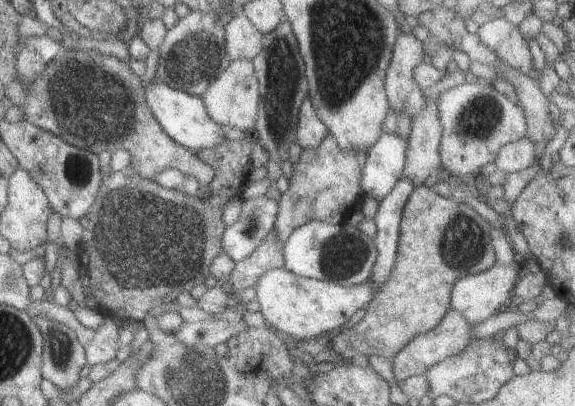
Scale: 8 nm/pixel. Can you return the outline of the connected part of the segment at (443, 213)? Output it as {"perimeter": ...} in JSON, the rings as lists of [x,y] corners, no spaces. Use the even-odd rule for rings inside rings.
{"perimeter":[[[428,183],[414,187],[401,211],[396,259],[388,279],[372,295],[365,305],[365,314],[352,327],[341,327],[328,336],[329,348],[343,361],[354,355],[381,355],[391,360],[417,335],[430,331],[449,309],[449,295],[457,279],[480,273],[495,263],[490,239],[489,223],[482,219],[470,206],[456,202],[453,197],[442,197],[434,193]]]}

